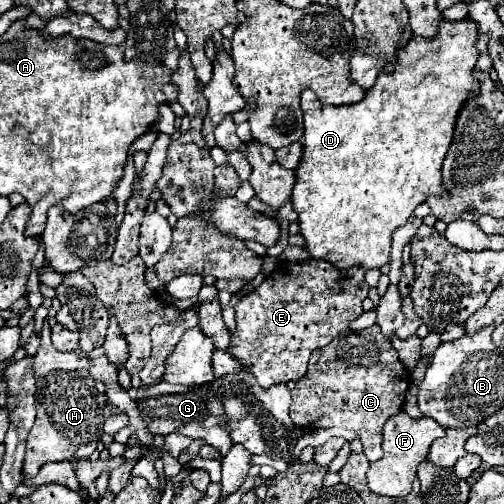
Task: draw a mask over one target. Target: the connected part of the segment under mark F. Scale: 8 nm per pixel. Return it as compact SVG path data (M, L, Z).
M405 410L391 416L383 426L383 458L373 462L367 470L369 490L383 496L407 496L417 476L417 466L427 458L433 440L441 436L445 436L445 428L441 428L433 418L423 416L415 420Z

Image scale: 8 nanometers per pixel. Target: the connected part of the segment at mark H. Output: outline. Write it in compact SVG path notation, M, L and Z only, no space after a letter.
M85 370L49 372L37 380L35 392L37 420L27 436L27 454L23 464L25 476L35 476L47 462L89 458L103 436L103 422L109 412L109 400L95 388L93 376Z

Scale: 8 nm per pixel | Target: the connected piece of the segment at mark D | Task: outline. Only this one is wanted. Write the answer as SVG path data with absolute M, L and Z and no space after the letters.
M465 18L465 20L457 20L457 22L449 22L449 20L441 20L437 36L435 38L421 38L421 36L413 36L405 48L397 48L397 56L395 62L389 62L377 76L377 82L373 88L369 88L365 92L365 98L357 104L351 106L329 106L317 100L317 96L311 90L305 90L301 94L301 108L303 108L303 118L305 118L305 134L303 134L303 160L297 168L297 182L291 194L291 202L295 212L299 214L299 226L301 226L301 234L305 236L307 244L305 248L313 254L313 258L317 260L329 260L331 264L335 264L341 272L347 272L353 266L361 266L365 270L369 268L381 268L389 262L389 252L391 252L391 234L395 228L403 226L407 222L407 218L413 214L413 210L423 204L431 194L447 194L447 188L443 186L443 176L441 176L441 166L443 160L447 156L447 150L451 146L453 140L453 130L455 130L455 122L457 122L457 114L463 108L463 104L467 100L473 100L473 96L479 94L479 80L473 78L473 68L475 62L479 58L479 52L475 48L477 44L477 34L479 28L473 20Z

